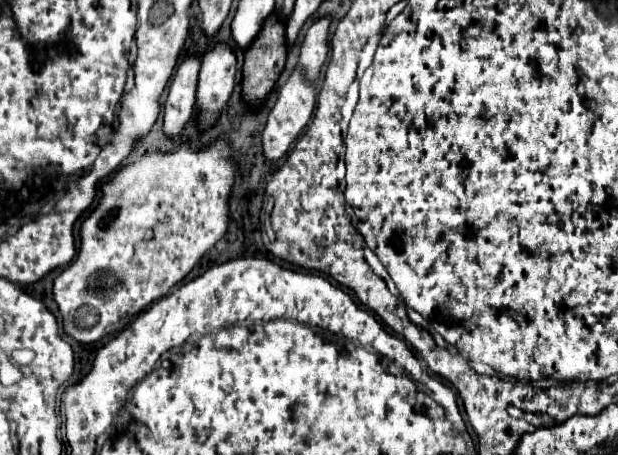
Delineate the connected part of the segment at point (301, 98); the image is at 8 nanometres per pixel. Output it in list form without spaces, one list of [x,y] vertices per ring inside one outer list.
[[[295,69],[293,75],[289,77],[289,81],[285,83],[285,87],[281,87],[279,99],[277,99],[273,111],[269,113],[267,127],[263,131],[263,141],[261,141],[263,143],[263,155],[269,161],[277,161],[287,153],[291,143],[299,137],[303,127],[309,123],[313,107],[315,107],[315,87],[313,85],[305,85],[301,71]]]

